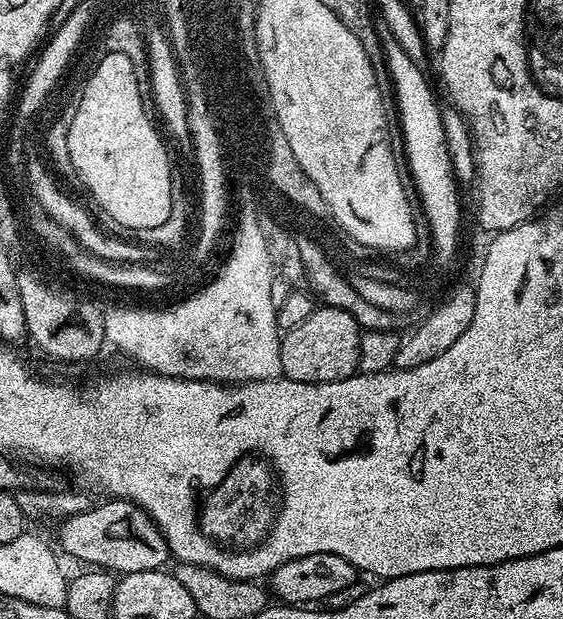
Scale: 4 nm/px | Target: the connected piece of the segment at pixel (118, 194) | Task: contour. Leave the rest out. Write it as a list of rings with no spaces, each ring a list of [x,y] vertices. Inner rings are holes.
[[[122,57],[101,64],[99,75],[87,87],[87,99],[79,107],[79,119],[73,124],[79,143],[75,155],[83,163],[85,173],[91,175],[96,208],[131,231],[151,233],[169,217],[173,166],[167,160],[160,128],[151,124],[143,108],[139,79],[131,63]]]

